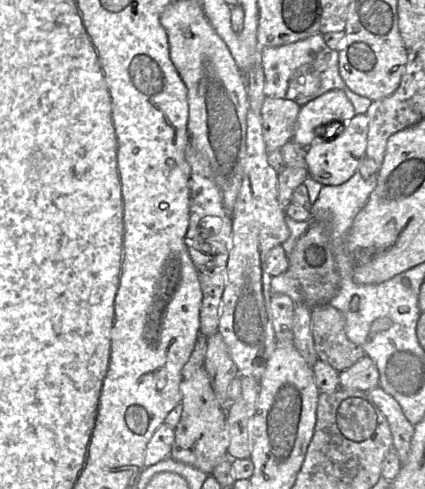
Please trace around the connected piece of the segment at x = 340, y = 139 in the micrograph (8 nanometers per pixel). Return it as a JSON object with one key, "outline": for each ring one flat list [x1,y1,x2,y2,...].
{"outline":[[356,114,350,121,340,127,330,129,334,134,316,138,306,150,306,169,309,177,323,186,339,186,347,182,357,171,366,157,369,119,366,114]]}

